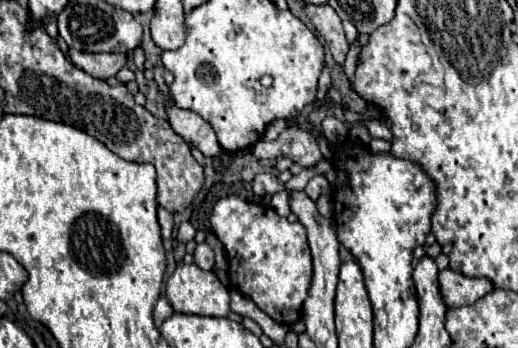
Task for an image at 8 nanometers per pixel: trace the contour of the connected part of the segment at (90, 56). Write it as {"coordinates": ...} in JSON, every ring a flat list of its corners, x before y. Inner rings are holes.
{"coordinates":[[70,49,70,61,80,67,82,71,90,73,98,79,114,77,116,71,120,71,126,65,126,55,122,53,82,53]]}

